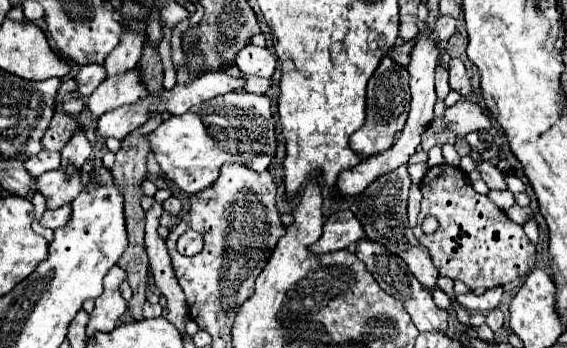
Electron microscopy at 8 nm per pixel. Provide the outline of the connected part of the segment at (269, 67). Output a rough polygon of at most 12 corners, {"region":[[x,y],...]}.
{"region":[[248,44],[236,54],[242,74],[270,78],[276,60],[268,48]]}

